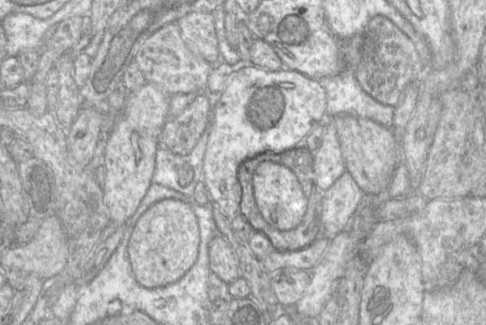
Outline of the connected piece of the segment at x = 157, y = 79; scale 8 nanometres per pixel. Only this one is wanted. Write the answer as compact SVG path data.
M176 23L167 24L150 35L137 52L134 61L146 82L156 85L168 96L196 93L206 89L214 67L187 48Z

